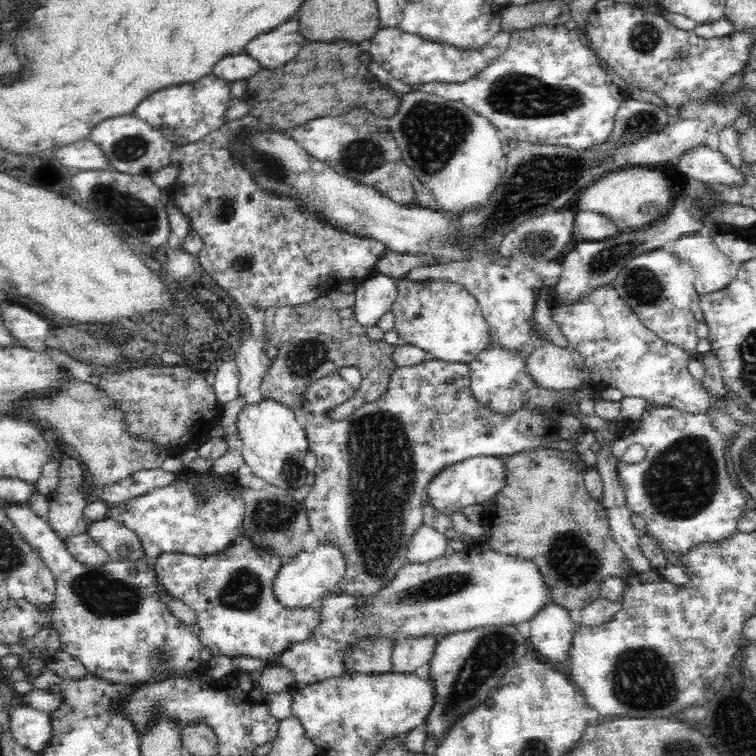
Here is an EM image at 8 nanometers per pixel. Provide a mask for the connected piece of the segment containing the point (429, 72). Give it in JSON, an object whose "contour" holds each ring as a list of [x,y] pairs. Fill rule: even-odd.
{"contour":[[[382,28],[371,40],[369,52],[376,64],[388,71],[392,79],[399,79],[408,85],[463,84],[475,78],[483,68],[504,53],[509,46],[510,38],[510,31],[501,29],[480,48],[463,48],[442,40],[426,40],[400,28]]]}

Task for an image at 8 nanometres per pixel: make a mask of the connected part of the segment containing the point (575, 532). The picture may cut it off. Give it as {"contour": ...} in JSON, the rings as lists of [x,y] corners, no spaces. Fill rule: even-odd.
{"contour":[[[532,450],[506,457],[506,461],[508,484],[495,500],[485,505],[480,522],[485,531],[482,539],[505,554],[534,560],[554,587],[553,602],[575,615],[601,597],[600,586],[605,576],[624,573],[626,568],[626,555],[614,536],[609,509],[588,491],[586,474],[590,468],[578,452]]]}

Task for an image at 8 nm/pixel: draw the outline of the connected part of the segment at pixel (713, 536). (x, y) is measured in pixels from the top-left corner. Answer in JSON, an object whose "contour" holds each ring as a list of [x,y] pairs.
{"contour":[[[666,405],[649,407],[639,419],[625,420],[612,453],[620,458],[631,444],[642,444],[646,455],[642,462],[616,464],[617,482],[624,491],[624,503],[633,515],[646,521],[643,533],[654,537],[666,551],[676,556],[690,555],[700,546],[720,546],[731,538],[742,511],[750,507],[730,481],[724,460],[723,434],[716,430],[704,413],[690,413]]]}

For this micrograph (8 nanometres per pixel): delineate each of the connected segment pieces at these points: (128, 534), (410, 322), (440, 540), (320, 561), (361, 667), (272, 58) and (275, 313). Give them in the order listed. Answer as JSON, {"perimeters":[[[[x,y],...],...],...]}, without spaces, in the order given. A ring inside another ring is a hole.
{"perimeters":[[[[112,518],[93,523],[87,533],[111,560],[140,563],[147,556],[139,533]]],[[[406,276],[396,279],[395,287],[396,297],[391,310],[395,314],[394,329],[401,342],[418,345],[434,357],[469,363],[489,346],[491,334],[480,303],[460,281],[446,277],[412,280]]],[[[422,524],[411,536],[407,558],[409,562],[430,562],[442,556],[450,537],[429,526]]],[[[318,541],[310,552],[301,551],[284,562],[283,568],[274,580],[276,595],[278,595],[278,599],[282,600],[282,603],[292,605],[292,607],[310,605],[320,599],[326,590],[335,591],[346,570],[347,559],[343,548],[334,541]]],[[[372,632],[366,636],[358,636],[341,658],[341,668],[348,672],[390,672],[394,668],[392,652],[396,643],[396,639],[387,634]]],[[[294,20],[280,24],[248,44],[246,52],[256,58],[263,68],[280,68],[287,60],[296,56],[304,44],[309,42],[300,33]]],[[[328,294],[300,304],[267,308],[265,318],[272,335],[270,343],[278,346],[279,353],[260,384],[262,397],[276,397],[294,412],[299,412],[294,402],[299,402],[303,388],[319,376],[344,367],[356,367],[364,376],[360,392],[354,397],[354,400],[360,398],[360,404],[362,400],[378,400],[388,392],[394,370],[399,367],[392,359],[394,344],[388,344],[384,337],[381,340],[370,338],[365,326],[358,324],[354,317],[342,318],[337,310]]]]}

